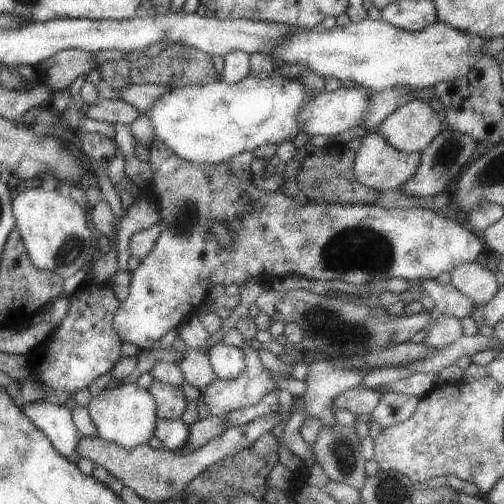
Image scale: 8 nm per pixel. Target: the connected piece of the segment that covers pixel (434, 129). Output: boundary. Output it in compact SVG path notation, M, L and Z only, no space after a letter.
M411 99L394 110L376 133L404 153L422 153L442 132L442 122L429 102Z

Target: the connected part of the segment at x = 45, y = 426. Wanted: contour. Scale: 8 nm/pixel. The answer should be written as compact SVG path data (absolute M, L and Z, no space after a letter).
M42 401L26 402L22 408L26 408L26 416L42 430L61 454L70 456L70 460L75 462L79 460L78 448L84 436L74 424L69 408Z

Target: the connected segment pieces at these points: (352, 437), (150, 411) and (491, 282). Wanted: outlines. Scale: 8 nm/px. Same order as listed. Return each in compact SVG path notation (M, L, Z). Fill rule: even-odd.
M322 426L313 448L314 460L330 481L349 485L360 491L367 480L366 458L362 456L362 441L355 426Z
M115 384L102 389L101 392L92 392L88 412L90 418L100 432L99 438L113 441L123 448L138 448L146 444L155 436L159 423L158 402L152 393L138 384Z
M472 262L458 266L450 272L451 285L462 292L472 302L479 306L485 306L494 299L501 290L494 273L490 272L484 263Z

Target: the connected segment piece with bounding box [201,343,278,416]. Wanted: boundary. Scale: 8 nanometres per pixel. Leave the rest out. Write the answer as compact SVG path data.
M247 343L241 348L246 354L244 373L233 380L216 379L201 390L202 400L208 406L209 416L255 406L266 394L278 393L274 372L263 366L258 350Z

